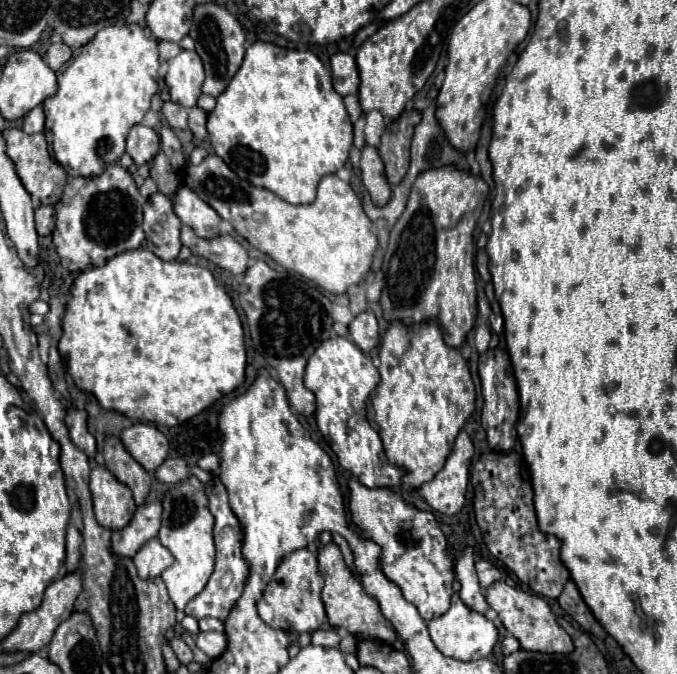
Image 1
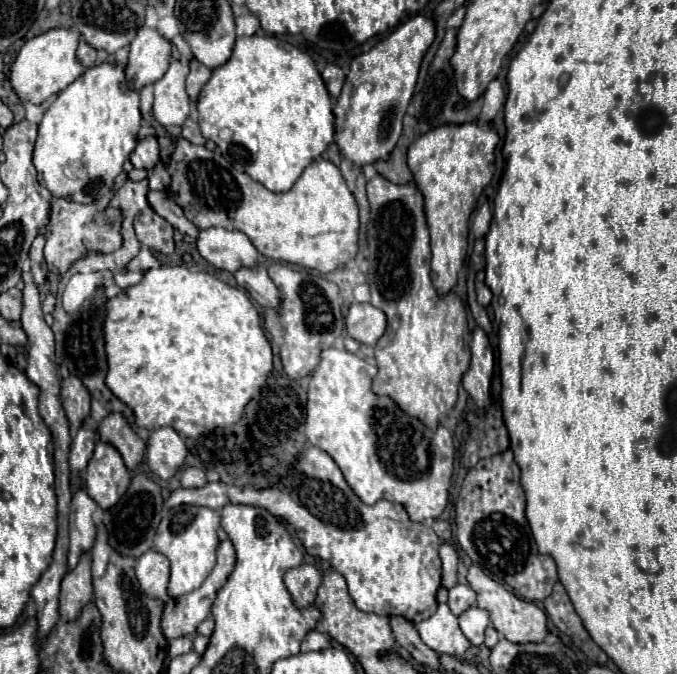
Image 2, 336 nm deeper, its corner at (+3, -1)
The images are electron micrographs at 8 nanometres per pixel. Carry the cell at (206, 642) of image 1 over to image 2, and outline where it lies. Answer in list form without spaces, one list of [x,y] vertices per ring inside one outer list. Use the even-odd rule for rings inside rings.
[[[182,636],[182,638],[174,638],[170,640],[168,644],[168,656],[174,658],[174,656],[180,656],[180,654],[186,654],[186,652],[192,652],[192,640]]]

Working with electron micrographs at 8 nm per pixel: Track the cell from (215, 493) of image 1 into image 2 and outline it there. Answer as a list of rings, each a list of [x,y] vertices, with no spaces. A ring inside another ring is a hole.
[[[226,538],[226,540],[220,540],[220,544],[218,544],[218,548],[216,548],[216,556],[218,556],[218,560],[216,560],[216,566],[214,566],[212,574],[204,580],[204,584],[202,584],[198,590],[194,590],[194,592],[190,592],[190,594],[184,594],[184,596],[178,596],[178,598],[172,598],[172,600],[166,602],[164,614],[162,614],[162,632],[164,632],[164,636],[166,636],[168,640],[178,638],[178,636],[196,634],[198,624],[200,624],[206,616],[210,616],[210,606],[212,606],[212,602],[214,602],[214,598],[216,598],[216,592],[226,584],[230,572],[234,570],[234,564],[236,564],[234,546],[232,546],[232,542],[230,542],[228,538]]]

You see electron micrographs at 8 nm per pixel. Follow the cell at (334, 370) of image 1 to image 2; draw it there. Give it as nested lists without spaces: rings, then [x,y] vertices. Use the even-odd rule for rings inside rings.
[[[322,350],[320,364],[308,384],[306,438],[334,458],[364,504],[384,498],[402,504],[414,522],[436,520],[448,502],[454,470],[452,436],[444,426],[428,430],[416,418],[402,411],[398,414],[398,406],[390,398],[376,396],[370,390],[376,372],[376,366],[348,350]]]

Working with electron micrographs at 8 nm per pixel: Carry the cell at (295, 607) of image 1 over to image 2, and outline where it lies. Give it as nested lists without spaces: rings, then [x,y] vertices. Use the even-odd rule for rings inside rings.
[[[300,564],[284,574],[284,584],[292,594],[292,598],[296,600],[298,608],[306,608],[314,604],[320,582],[322,582],[322,574],[312,564]]]

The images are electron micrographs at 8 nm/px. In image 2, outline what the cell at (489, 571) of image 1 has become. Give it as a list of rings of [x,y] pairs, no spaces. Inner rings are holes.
[[[456,584],[448,592],[448,606],[456,616],[474,604],[476,604],[476,592],[470,588],[470,584]]]

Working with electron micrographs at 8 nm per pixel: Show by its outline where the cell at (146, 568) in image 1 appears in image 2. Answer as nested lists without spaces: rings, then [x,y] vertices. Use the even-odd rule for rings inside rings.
[[[156,550],[144,552],[136,560],[136,578],[140,582],[140,588],[150,598],[168,600],[166,586],[168,586],[168,578],[170,578],[170,562],[164,554],[160,554]]]

